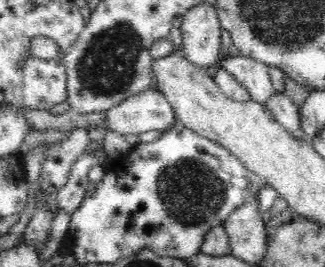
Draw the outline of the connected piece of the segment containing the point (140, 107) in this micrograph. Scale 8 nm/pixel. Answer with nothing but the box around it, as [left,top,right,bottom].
[105,86,176,135]

